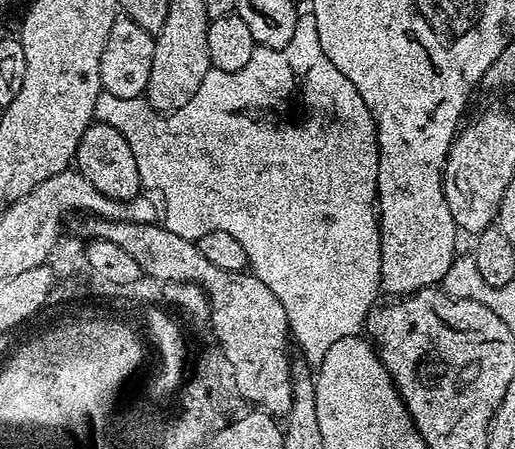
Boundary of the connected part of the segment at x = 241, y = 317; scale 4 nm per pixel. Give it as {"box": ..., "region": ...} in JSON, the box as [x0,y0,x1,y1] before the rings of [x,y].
{"box":[77,215,293,418],"region":[[[86,215],[77,224],[77,232],[85,236],[86,241],[106,240],[115,242],[115,246],[127,250],[135,262],[139,262],[142,273],[156,282],[191,282],[197,284],[209,296],[209,322],[211,332],[215,340],[225,345],[229,360],[233,361],[236,368],[233,373],[233,388],[245,400],[250,400],[250,405],[256,406],[262,412],[268,412],[274,418],[281,418],[291,410],[292,406],[292,376],[293,364],[289,360],[289,342],[291,346],[291,333],[287,310],[259,278],[248,271],[228,272],[219,270],[219,266],[211,266],[207,258],[198,250],[196,243],[187,238],[179,238],[179,234],[171,234],[171,230],[165,228],[164,223],[136,224],[130,220],[105,220],[102,216]]]}

